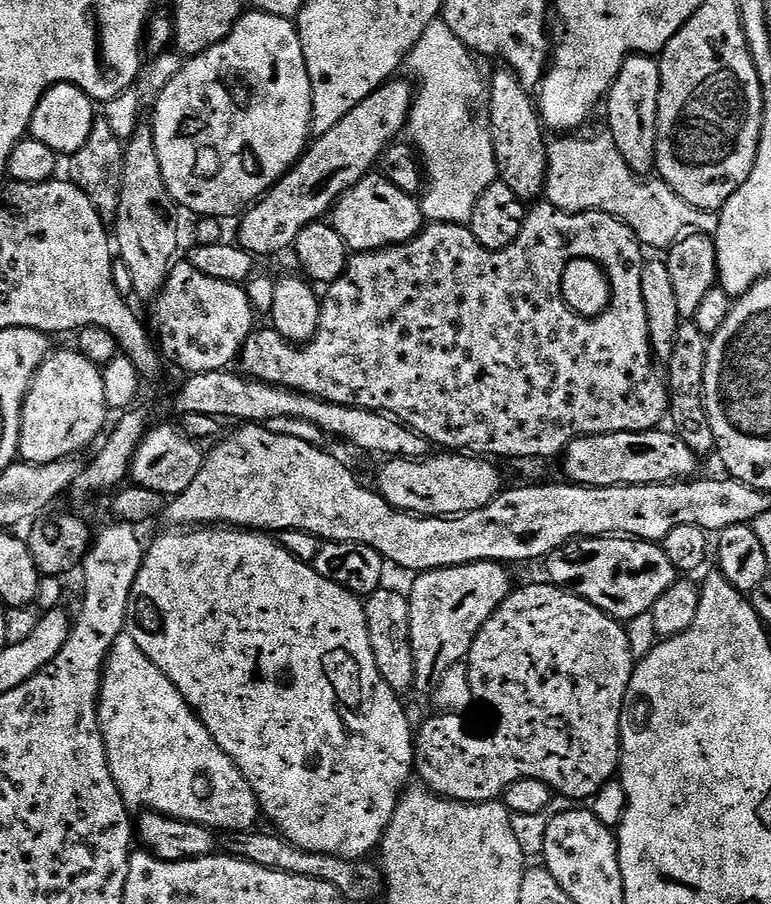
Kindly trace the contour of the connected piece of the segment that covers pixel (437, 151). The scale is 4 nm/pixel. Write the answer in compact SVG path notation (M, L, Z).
M440 18L426 26L424 36L418 38L412 51L408 53L406 68L412 71L414 95L406 132L407 135L412 135L411 143L422 161L422 168L428 179L419 197L420 208L428 222L467 225L474 214L474 202L478 202L482 190L486 190L486 186L490 186L498 178L489 125L484 122L479 124L472 113L476 108L476 99L479 96L481 99L486 92L485 81L480 81L480 72L476 69L476 60L477 57L456 37L454 30L450 30L450 26L446 26Z

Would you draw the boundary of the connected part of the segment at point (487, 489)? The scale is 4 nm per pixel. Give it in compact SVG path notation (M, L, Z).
M429 454L423 458L392 458L387 461L388 464L380 472L380 485L378 491L383 496L386 503L391 508L399 508L401 512L415 512L418 516L461 516L464 512L473 512L482 506L486 506L491 500L500 495L502 489L505 487L504 480L500 477L500 472L495 468L493 461L488 458L481 458L476 454L440 454L444 456L435 456Z

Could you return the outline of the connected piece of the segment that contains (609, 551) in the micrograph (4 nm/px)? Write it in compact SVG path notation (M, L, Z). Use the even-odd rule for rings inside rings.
M585 536L570 540L546 557L547 564L547 579L557 588L568 589L621 622L651 613L654 602L678 579L676 568L670 566L670 558L666 558L659 543L623 536Z

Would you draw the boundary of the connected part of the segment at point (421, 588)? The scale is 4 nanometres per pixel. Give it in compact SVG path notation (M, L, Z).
M479 560L473 564L421 572L413 579L416 581L407 597L410 606L410 642L414 654L414 688L417 693L435 692L442 674L467 657L484 623L514 591L512 576L507 570L503 563L495 560Z

